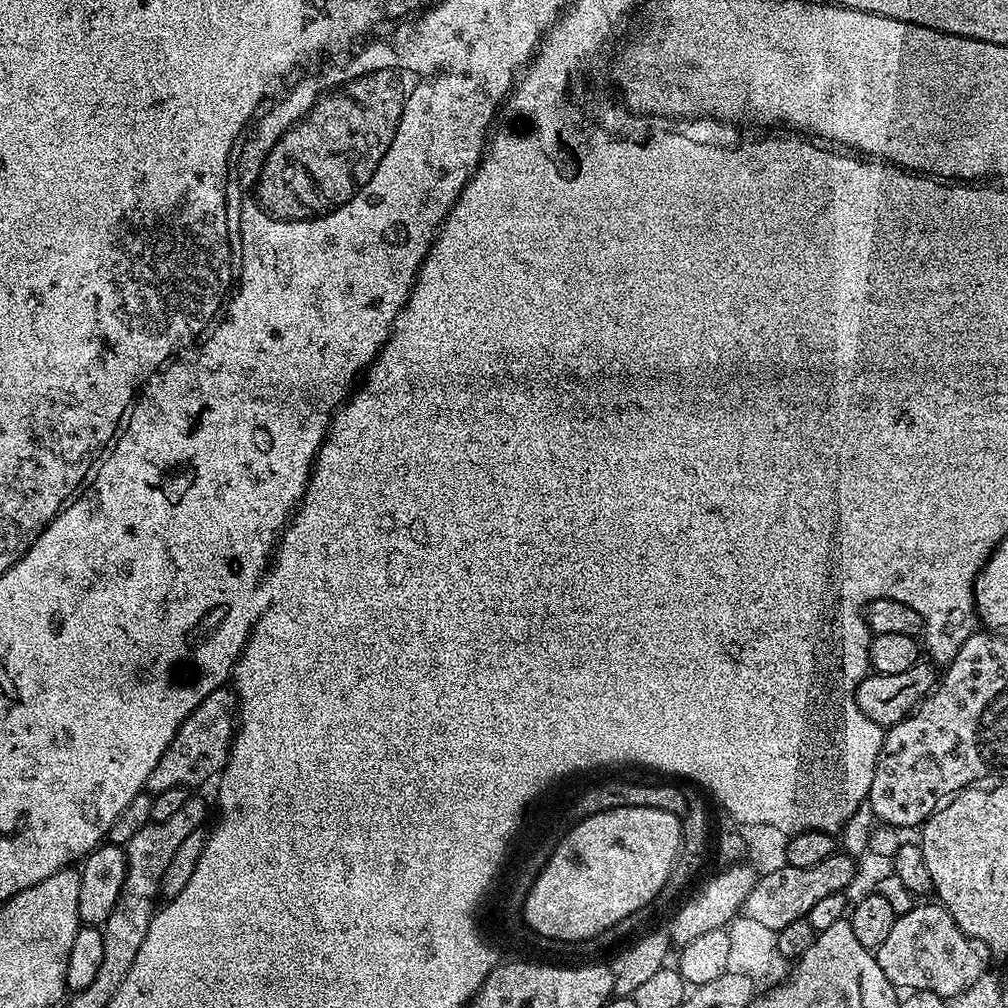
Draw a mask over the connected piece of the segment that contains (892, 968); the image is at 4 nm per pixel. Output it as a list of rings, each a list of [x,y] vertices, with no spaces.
[[[917,903],[908,913],[897,915],[886,942],[875,948],[874,955],[878,966],[882,966],[882,974],[886,974],[893,988],[910,988],[906,990],[913,993],[932,991],[947,998],[962,994],[978,982],[986,972],[986,966],[983,958],[976,953],[977,945],[956,925],[944,905],[931,903]]]

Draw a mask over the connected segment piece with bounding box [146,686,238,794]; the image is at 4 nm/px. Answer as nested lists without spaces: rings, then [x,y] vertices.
[[[231,687],[216,688],[178,726],[178,734],[174,734],[174,742],[158,758],[158,766],[150,770],[146,788],[155,794],[162,790],[186,788],[196,790],[199,784],[223,772],[228,765],[228,754],[232,750],[232,737],[236,731],[238,716],[238,701]]]

